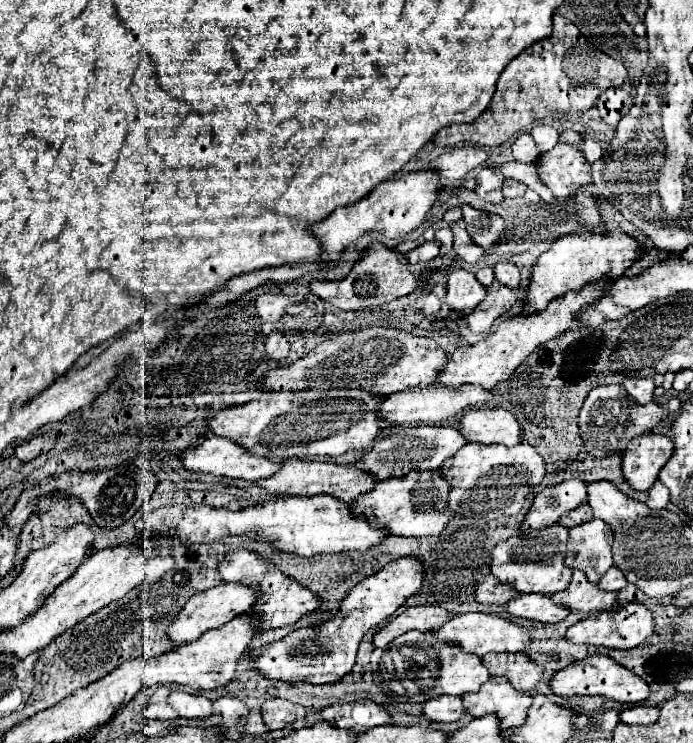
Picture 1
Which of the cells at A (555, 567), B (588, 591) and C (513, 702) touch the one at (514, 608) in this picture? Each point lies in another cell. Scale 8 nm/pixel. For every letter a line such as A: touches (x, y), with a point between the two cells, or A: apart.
A: touches (534, 592)
B: touches (559, 605)
C: apart

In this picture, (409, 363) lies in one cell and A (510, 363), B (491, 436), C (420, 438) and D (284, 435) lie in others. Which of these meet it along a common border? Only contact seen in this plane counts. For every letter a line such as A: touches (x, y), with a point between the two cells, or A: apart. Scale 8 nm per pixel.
A: touches (440, 369)
B: apart
C: apart
D: touches (329, 389)

